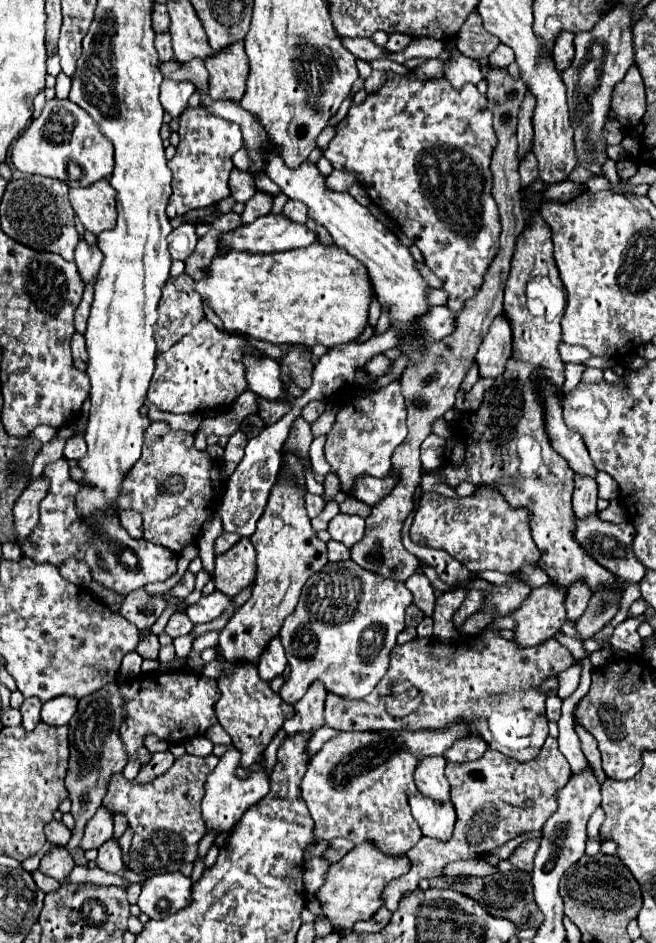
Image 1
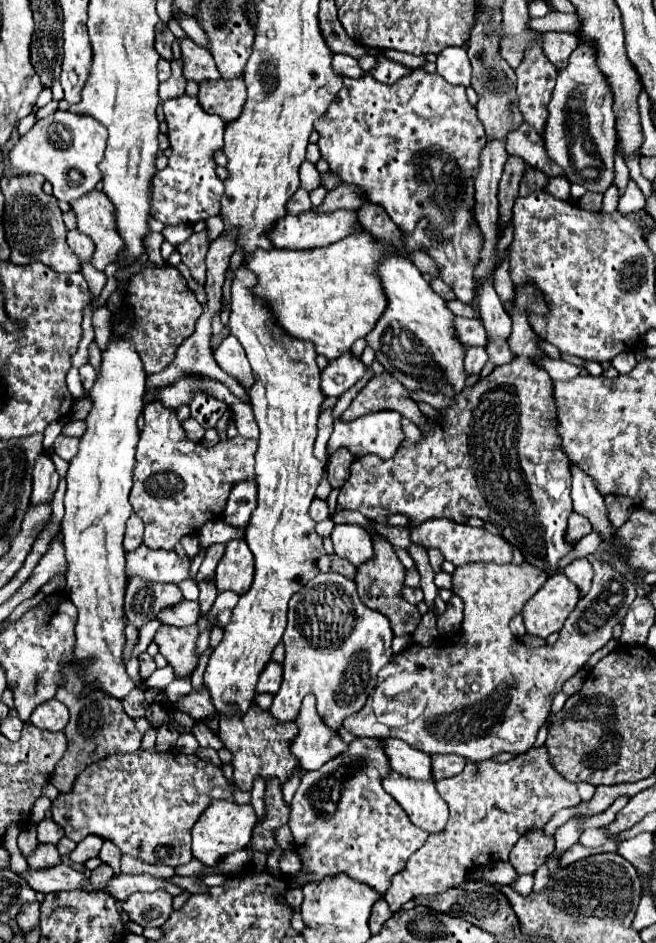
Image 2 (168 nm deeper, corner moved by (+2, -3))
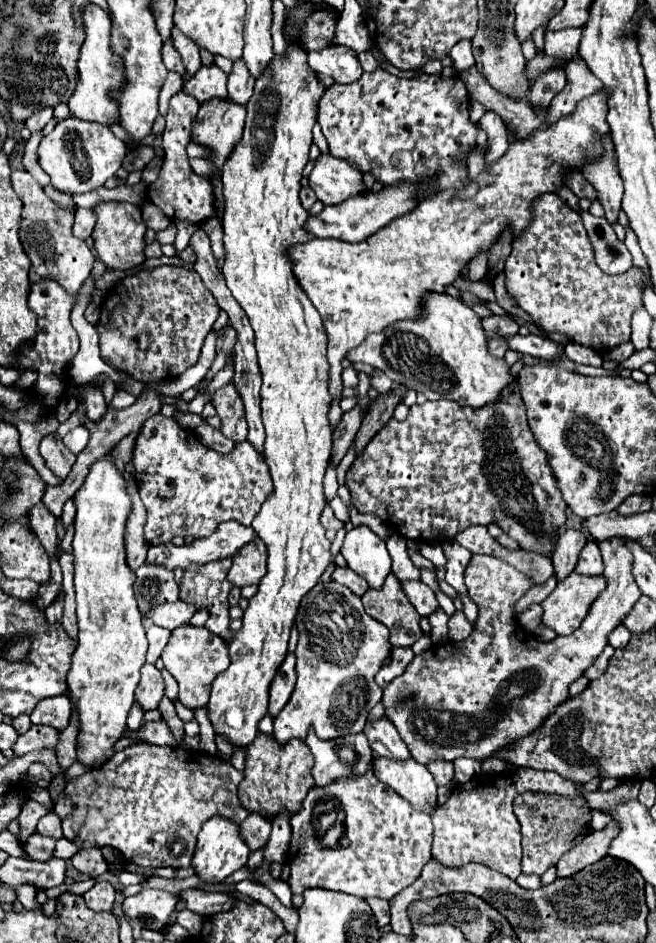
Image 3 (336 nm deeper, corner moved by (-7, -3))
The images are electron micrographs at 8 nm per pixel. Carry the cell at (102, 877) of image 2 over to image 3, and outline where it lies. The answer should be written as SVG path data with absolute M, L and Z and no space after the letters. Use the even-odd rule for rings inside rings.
M96 881L96 885L84 893L84 899L92 911L110 911L114 905L114 887L108 881Z

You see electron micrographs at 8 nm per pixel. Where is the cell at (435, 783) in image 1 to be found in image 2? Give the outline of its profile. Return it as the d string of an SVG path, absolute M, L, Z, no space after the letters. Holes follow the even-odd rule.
M385 737L379 739L381 747L385 747L385 755L389 755L389 765L393 771L413 779L431 779L431 757L423 751L413 751L405 741Z

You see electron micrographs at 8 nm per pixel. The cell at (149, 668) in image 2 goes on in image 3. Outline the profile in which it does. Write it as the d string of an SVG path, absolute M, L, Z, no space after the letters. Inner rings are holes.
M146 663L142 667L142 681L136 689L136 701L142 705L144 711L148 711L158 707L158 701L162 699L162 695L164 695L162 675L152 663Z

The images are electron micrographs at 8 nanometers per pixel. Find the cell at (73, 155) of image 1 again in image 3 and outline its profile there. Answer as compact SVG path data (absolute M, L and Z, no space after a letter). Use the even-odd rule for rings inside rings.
M68 117L60 121L50 135L40 141L38 163L50 175L58 191L76 195L102 187L120 167L126 157L126 145L106 125Z

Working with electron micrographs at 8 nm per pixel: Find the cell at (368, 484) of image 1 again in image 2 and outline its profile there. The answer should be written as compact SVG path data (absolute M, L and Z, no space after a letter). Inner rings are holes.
M521 287L515 289L515 301L507 303L505 309L513 319L513 333L509 337L509 347L517 355L509 365L497 367L487 379L477 381L473 387L467 387L455 395L451 407L439 409L435 419L427 417L427 423L421 425L421 441L411 443L401 441L397 455L393 459L377 459L377 455L365 455L351 463L351 475L341 487L339 505L343 509L359 511L373 521L383 521L387 515L401 513L409 519L409 527L417 527L429 519L449 519L453 523L465 523L469 517L479 517L497 525L501 535L523 553L525 561L543 569L545 573L555 573L557 563L567 555L573 545L565 541L567 517L571 515L571 467L559 449L561 439L557 435L557 411L553 401L551 377L537 367L537 359L545 353L537 347L537 335L529 327L525 313L535 309L535 289ZM537 465L549 467L549 481L537 479Z

